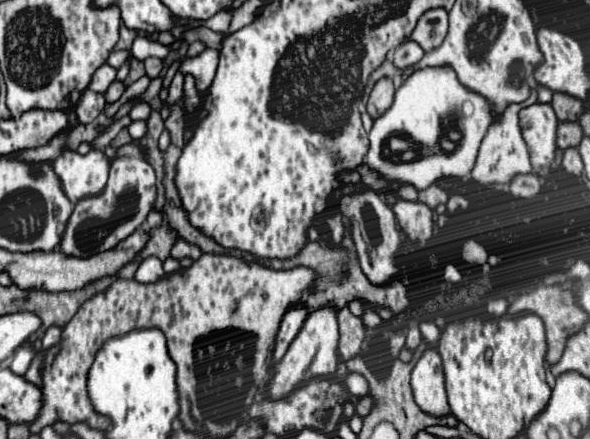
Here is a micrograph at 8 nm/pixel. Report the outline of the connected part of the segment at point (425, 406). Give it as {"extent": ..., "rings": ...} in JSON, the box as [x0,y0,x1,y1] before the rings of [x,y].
{"extent":[412,349,450,417],"rings":[[[426,349],[424,355],[418,359],[412,371],[412,393],[418,407],[434,417],[444,417],[450,413],[446,389],[444,389],[444,373],[442,373],[442,359],[436,349]]]}

